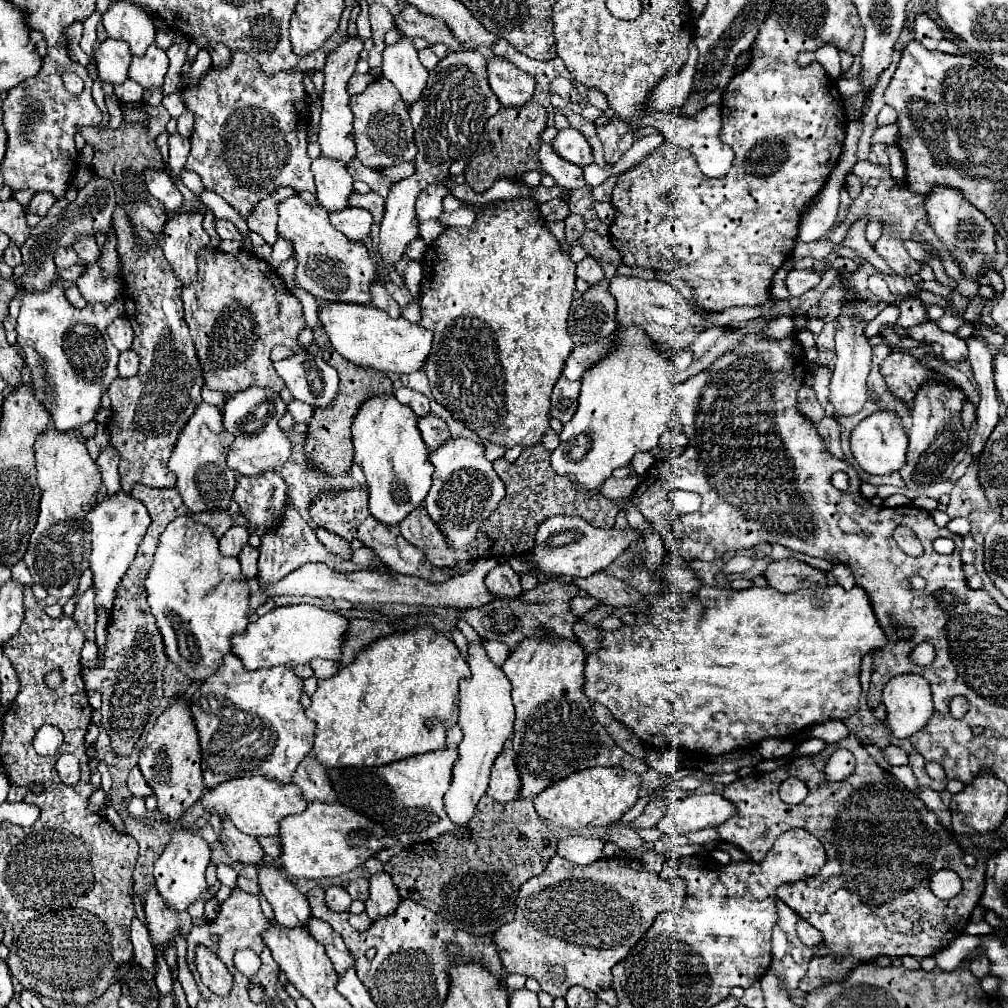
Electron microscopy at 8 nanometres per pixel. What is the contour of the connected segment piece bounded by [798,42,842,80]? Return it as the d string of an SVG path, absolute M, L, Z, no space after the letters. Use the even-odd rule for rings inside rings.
M826 42L815 52L802 52L798 56L800 66L807 66L813 61L820 62L832 80L840 80L842 66L840 66L840 56L838 56L838 50L834 44Z

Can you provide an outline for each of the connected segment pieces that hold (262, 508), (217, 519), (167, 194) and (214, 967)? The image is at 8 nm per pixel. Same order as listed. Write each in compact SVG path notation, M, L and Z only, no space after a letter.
M266 472L252 478L238 476L234 500L240 504L248 526L264 534L282 522L290 496L286 482L276 472Z
M206 512L206 514L194 514L194 520L208 526L216 538L222 538L222 534L232 526L232 518L228 512Z
M146 170L146 186L154 198L158 198L168 212L178 212L184 198L178 188L172 184L170 176L164 170Z
M198 944L194 952L194 962L196 962L196 970L200 972L202 984L208 986L214 994L226 996L232 990L234 978L216 952Z

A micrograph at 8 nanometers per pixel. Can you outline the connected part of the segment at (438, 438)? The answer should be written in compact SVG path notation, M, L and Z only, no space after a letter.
M432 414L426 416L426 418L420 418L418 420L418 428L420 428L422 440L426 442L426 446L428 446L430 452L438 450L450 438L450 432L448 432L446 424L440 418L432 416Z

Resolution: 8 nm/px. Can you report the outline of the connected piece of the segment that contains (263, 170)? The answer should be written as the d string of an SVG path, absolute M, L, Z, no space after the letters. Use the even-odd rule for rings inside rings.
M232 54L232 64L228 68L212 68L198 86L182 90L186 108L194 112L194 132L190 136L192 150L184 168L196 172L202 178L204 188L220 194L244 220L248 220L262 198L276 192L280 186L290 186L296 194L304 190L314 192L314 174L310 170L312 160L306 154L310 116L302 78L302 72L262 74L260 66L248 54Z

